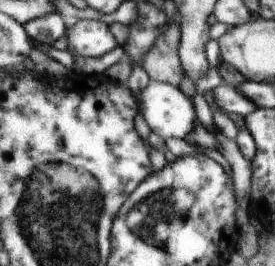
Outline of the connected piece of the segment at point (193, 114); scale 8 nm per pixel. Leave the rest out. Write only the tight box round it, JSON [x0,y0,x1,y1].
[137,81,198,139]

